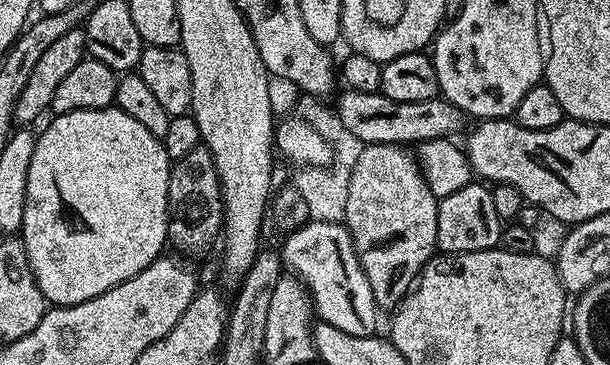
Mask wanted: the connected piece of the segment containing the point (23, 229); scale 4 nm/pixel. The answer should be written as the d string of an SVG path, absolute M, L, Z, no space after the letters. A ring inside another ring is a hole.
M116 106L108 108L96 108L95 110L79 110L78 112L63 112L52 117L54 120L46 126L37 136L37 145L35 146L35 154L31 154L31 170L27 170L27 198L25 199L25 209L23 210L23 222L19 229L19 238L25 244L27 250L27 258L31 262L31 268L37 279L39 290L45 295L46 301L53 306L64 306L66 304L78 304L79 302L87 302L91 298L95 298L99 294L103 294L107 290L111 290L115 286L119 286L123 282L127 282L131 278L135 278L135 274L139 274L145 269L152 260L162 255L164 244L167 244L169 235L169 174L171 171L171 161L169 155L165 153L165 145L158 137L151 134L151 130L139 126L139 122L135 122L135 118L131 118L131 114L123 114L123 110L119 110Z

